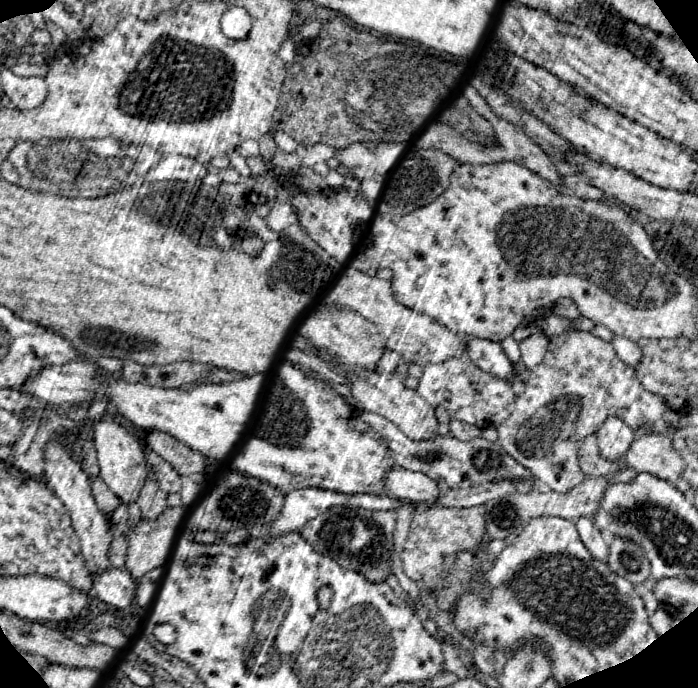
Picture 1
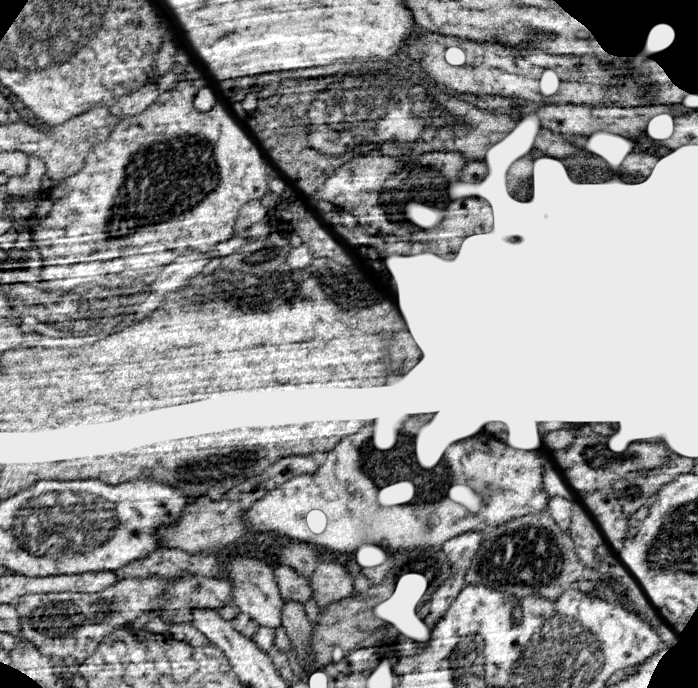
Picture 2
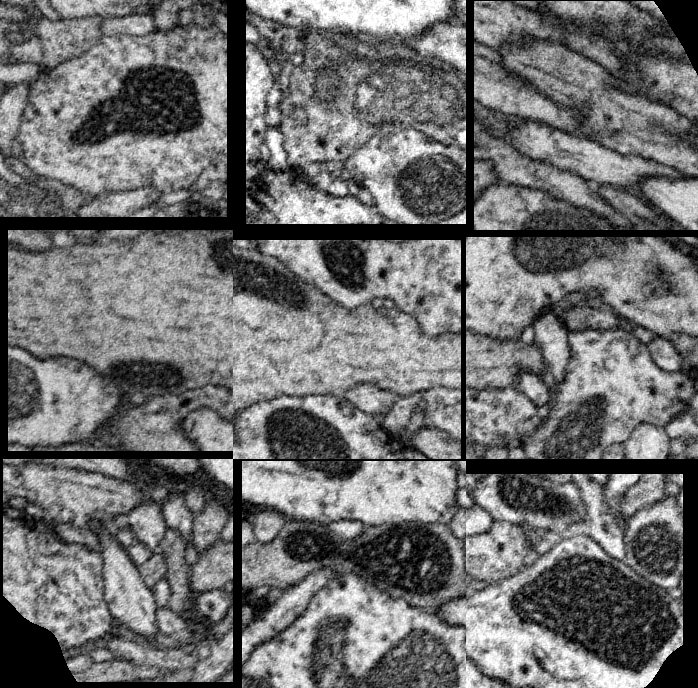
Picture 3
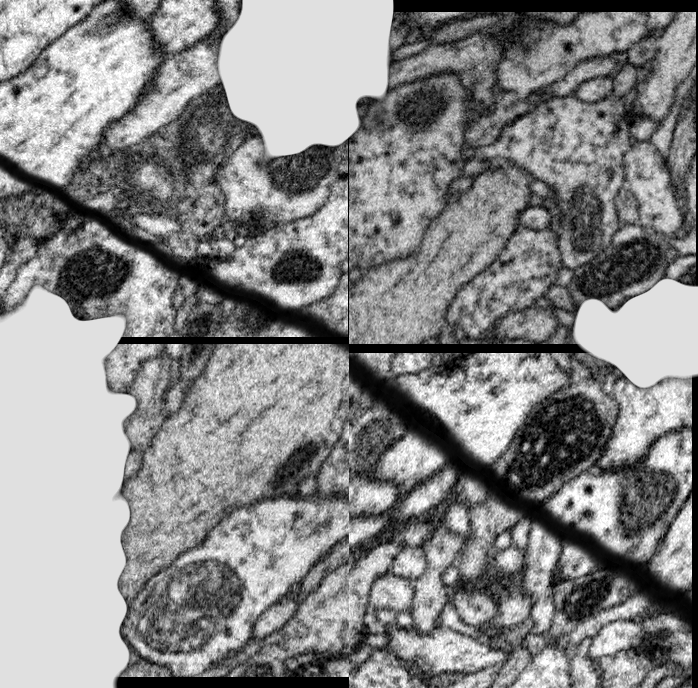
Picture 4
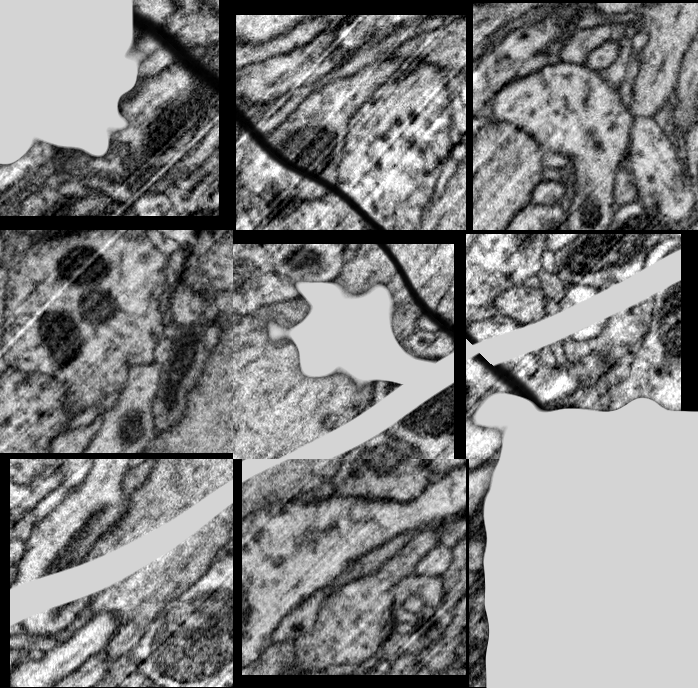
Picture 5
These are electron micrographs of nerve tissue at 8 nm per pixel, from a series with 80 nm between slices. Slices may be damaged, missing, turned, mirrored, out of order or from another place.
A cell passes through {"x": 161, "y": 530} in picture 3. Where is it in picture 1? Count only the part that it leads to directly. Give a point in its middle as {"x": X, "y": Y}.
{"x": 124, "y": 467}

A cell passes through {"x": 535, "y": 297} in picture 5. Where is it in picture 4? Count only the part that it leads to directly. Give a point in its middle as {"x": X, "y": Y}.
{"x": 540, "y": 324}

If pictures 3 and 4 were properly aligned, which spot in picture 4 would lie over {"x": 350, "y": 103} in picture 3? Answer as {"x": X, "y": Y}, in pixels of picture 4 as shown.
{"x": 181, "y": 178}

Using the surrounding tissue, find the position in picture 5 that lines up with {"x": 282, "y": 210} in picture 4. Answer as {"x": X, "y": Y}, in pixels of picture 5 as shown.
{"x": 301, "y": 193}

